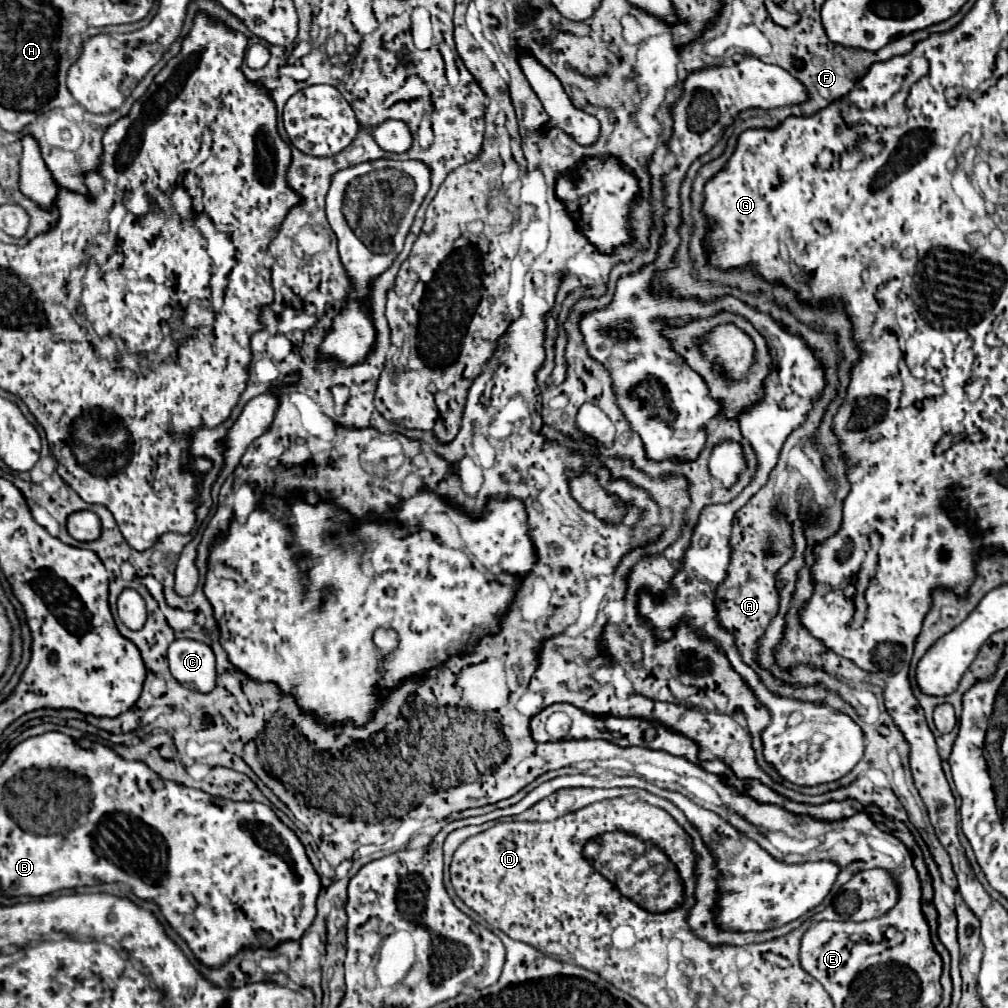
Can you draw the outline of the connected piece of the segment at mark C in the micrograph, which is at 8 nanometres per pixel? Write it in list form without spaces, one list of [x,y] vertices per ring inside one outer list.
[[[175,640],[169,646],[171,674],[189,690],[211,692],[215,688],[215,654],[199,640]]]

